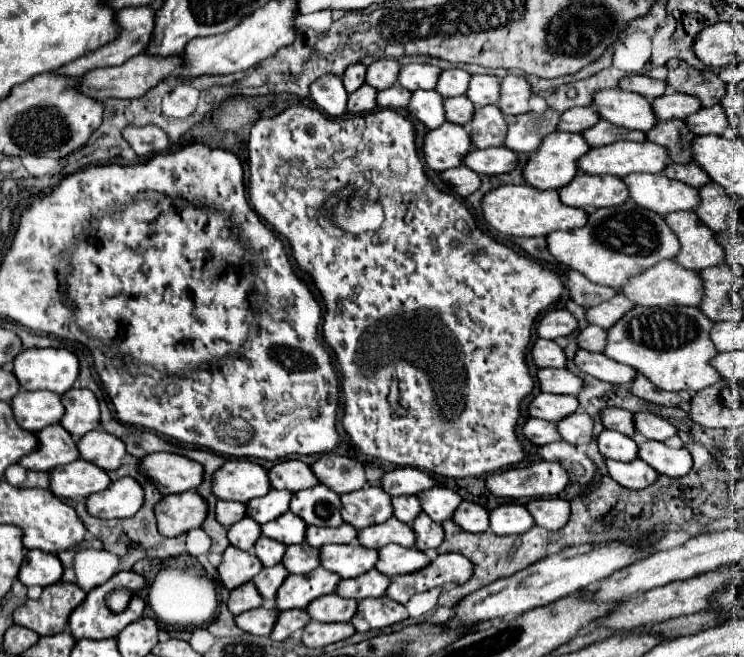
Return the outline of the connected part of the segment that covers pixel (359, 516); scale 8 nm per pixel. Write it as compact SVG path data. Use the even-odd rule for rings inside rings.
M365 486L351 494L343 494L341 502L343 502L341 508L343 522L355 526L357 530L381 524L393 516L391 496L375 486Z

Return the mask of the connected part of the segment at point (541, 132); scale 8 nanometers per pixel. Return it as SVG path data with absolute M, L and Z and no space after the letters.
M547 108L543 114L527 112L519 116L507 116L507 136L503 146L517 154L531 154L535 148L539 148L541 140L557 130L559 112L553 108Z

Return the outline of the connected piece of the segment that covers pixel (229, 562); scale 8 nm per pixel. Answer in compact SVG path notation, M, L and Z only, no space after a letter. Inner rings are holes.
M229 546L223 554L223 562L219 564L217 572L227 590L233 590L249 580L263 568L263 564L257 560L255 554L243 552L235 546Z

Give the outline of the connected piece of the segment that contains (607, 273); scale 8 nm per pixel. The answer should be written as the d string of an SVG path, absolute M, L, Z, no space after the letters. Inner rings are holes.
M627 200L617 208L611 206L591 212L583 228L551 232L547 236L547 250L557 262L581 272L591 282L617 290L627 284L631 276L665 258L675 258L679 252L679 240L659 214L639 208L633 200Z

